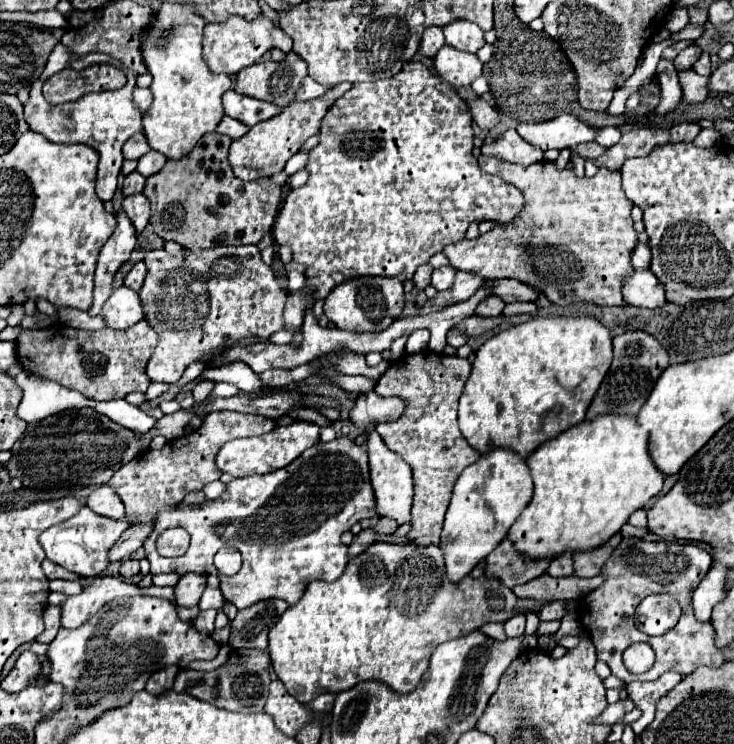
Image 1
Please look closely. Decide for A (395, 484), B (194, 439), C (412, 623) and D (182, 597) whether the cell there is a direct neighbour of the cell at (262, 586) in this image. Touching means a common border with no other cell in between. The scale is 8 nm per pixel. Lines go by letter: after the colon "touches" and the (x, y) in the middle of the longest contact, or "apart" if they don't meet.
A: touches (370, 482)
B: touches (154, 520)
C: touches (321, 580)
D: touches (194, 572)

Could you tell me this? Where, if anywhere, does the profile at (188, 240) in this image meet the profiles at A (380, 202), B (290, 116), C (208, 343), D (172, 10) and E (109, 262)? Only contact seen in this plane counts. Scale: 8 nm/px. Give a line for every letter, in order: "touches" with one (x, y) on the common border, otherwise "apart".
A: touches (275, 217)
B: touches (233, 171)
C: touches (218, 246)
D: touches (191, 149)
E: apart

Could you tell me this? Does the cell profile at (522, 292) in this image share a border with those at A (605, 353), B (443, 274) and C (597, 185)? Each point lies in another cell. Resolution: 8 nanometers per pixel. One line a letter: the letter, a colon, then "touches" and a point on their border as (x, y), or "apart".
A: apart
B: apart
C: touches (521, 282)

